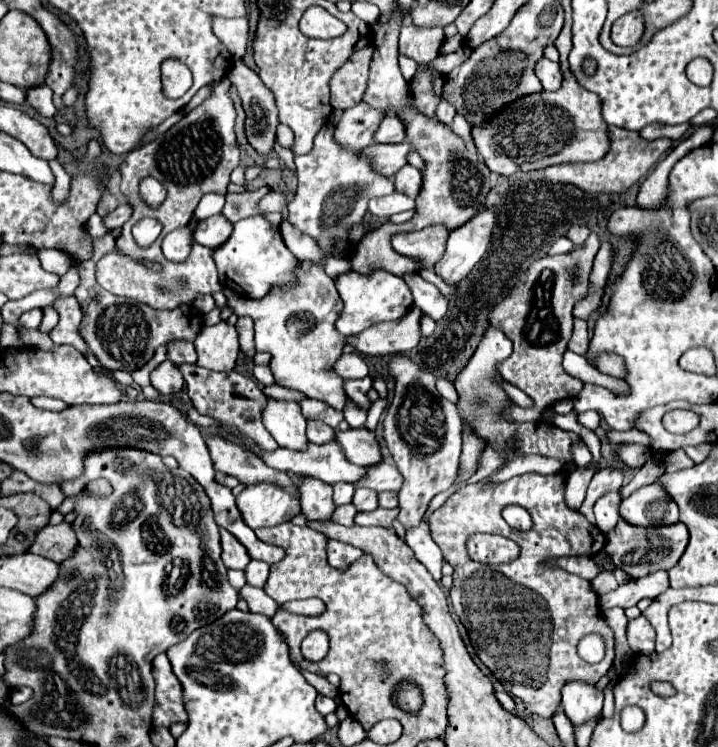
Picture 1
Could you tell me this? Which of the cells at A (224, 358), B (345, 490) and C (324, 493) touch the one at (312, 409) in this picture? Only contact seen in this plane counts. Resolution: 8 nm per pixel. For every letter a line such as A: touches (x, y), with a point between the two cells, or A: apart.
A: apart
B: apart
C: apart

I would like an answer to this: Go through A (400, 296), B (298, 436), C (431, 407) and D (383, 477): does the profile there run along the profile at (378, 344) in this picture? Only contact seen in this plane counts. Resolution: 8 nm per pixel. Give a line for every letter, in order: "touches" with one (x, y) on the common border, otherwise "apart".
A: touches (380, 322)
B: apart
C: touches (399, 352)
D: apart

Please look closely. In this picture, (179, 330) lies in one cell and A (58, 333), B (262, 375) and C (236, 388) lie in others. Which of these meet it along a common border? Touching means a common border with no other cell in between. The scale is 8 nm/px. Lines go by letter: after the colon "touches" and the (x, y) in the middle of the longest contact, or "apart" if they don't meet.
A: touches (79, 323)
B: apart
C: apart

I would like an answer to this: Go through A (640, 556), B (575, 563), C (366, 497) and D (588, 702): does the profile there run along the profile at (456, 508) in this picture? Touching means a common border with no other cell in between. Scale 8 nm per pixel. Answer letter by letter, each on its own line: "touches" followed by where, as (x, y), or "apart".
A: touches (605, 542)
B: touches (572, 573)
C: apart
D: touches (567, 682)

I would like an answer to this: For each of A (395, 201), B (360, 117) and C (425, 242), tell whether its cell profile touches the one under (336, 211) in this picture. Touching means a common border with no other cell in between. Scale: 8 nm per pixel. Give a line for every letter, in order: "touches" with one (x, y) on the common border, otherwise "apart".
A: touches (378, 197)
B: touches (341, 144)
C: apart

